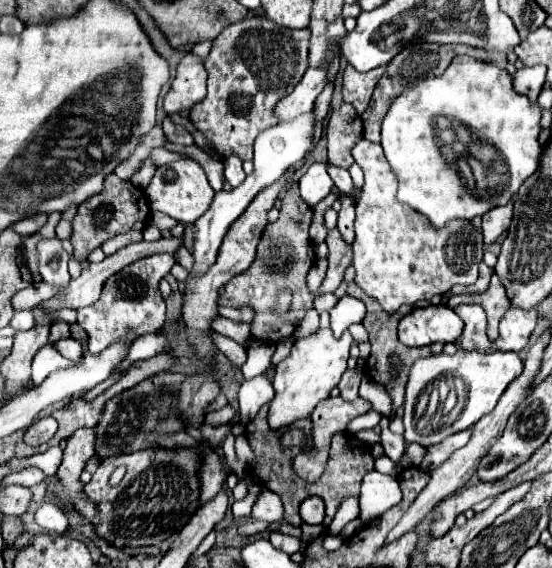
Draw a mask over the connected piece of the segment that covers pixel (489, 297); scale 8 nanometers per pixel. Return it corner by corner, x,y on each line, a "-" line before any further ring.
492,275
490,287
484,293
480,293
480,295
458,295
458,297
450,298
447,303
452,309
461,304
480,305
486,311
488,337
494,341
498,337
498,323
504,317
504,313
510,309
510,303
508,303
508,297
506,297
506,291
504,291
500,279
496,275

